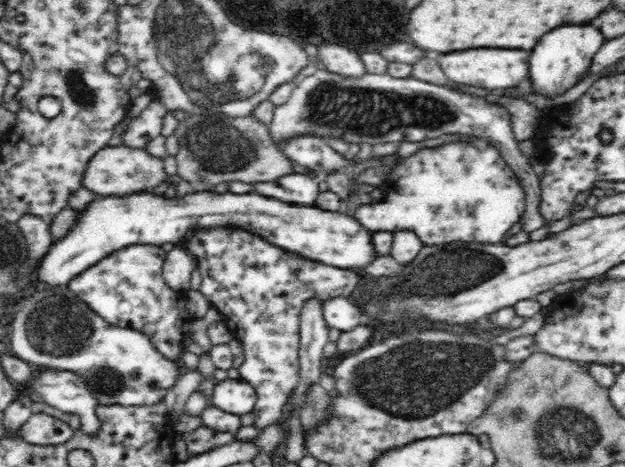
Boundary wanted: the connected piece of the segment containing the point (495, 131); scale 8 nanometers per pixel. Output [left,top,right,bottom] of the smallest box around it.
[269,70,548,232]

